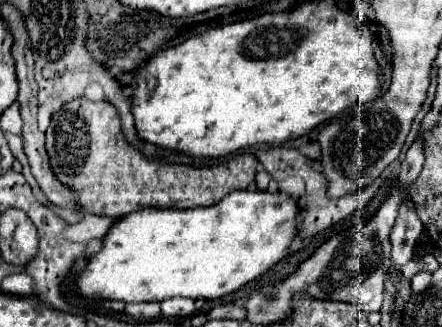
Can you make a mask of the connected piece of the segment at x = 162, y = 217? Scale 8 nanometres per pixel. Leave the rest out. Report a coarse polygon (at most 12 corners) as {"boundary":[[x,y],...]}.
{"boundary":[[286,193],[124,215],[88,299],[224,297],[300,233]]}

